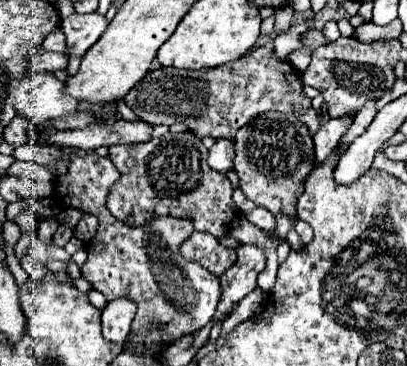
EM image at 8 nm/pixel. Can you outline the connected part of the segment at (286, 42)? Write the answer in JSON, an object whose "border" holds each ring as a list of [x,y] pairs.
{"border":[[[299,22],[295,26],[289,28],[289,32],[275,36],[273,44],[275,44],[275,56],[279,56],[281,60],[287,60],[289,52],[293,52],[295,48],[299,48],[299,34],[305,32],[309,26],[305,22]]]}

